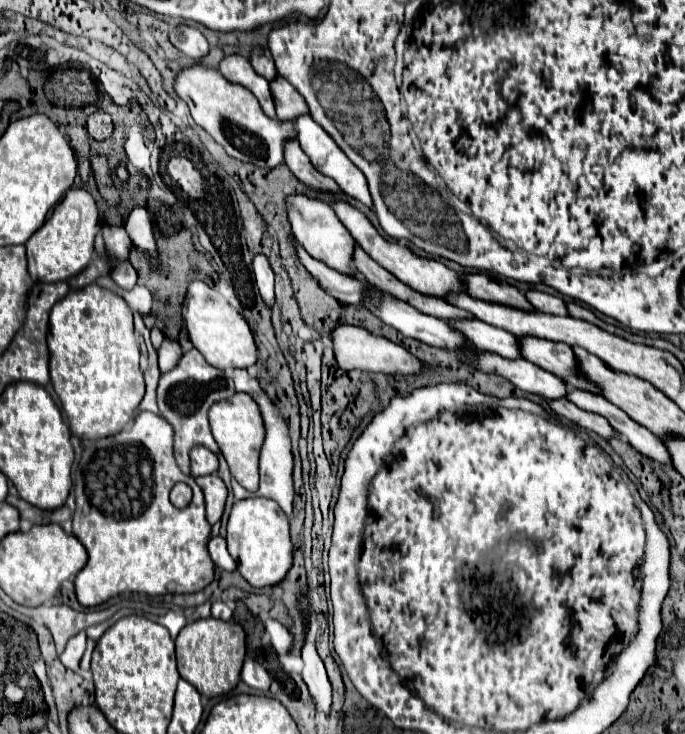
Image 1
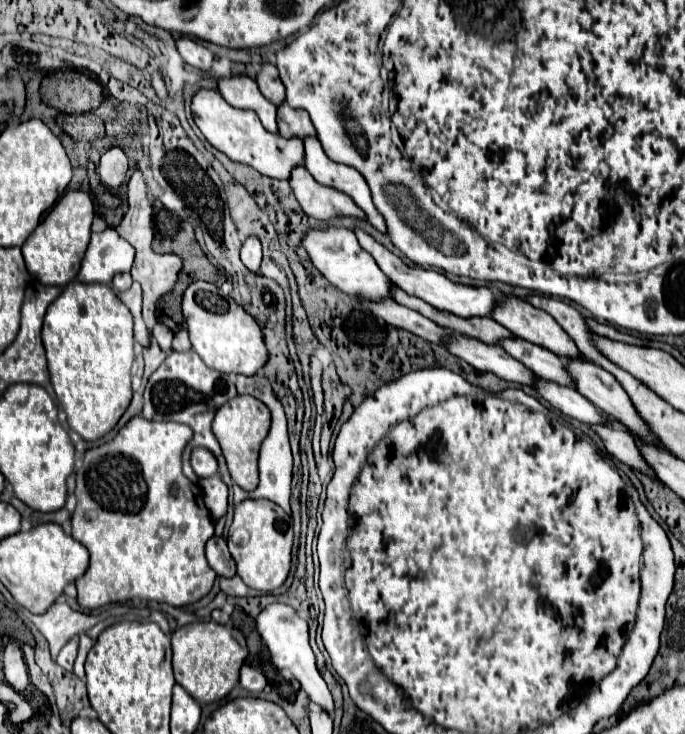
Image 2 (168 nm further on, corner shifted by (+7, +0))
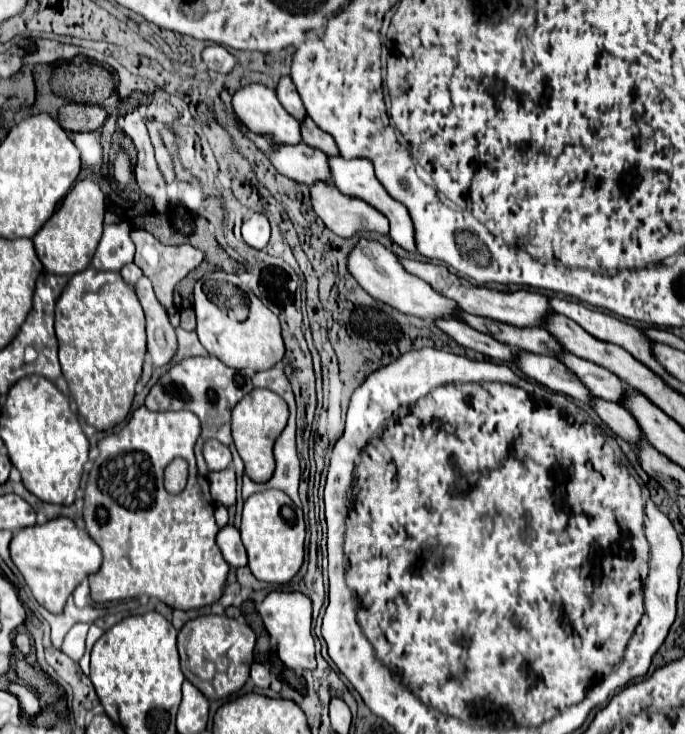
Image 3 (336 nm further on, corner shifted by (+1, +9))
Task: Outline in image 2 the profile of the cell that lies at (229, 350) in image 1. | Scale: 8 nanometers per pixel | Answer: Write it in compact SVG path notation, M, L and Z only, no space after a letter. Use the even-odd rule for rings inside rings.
M203 280L189 284L183 294L183 316L187 322L193 350L209 368L225 374L235 372L251 376L267 362L267 350L263 344L261 328L239 304L221 298L215 284Z

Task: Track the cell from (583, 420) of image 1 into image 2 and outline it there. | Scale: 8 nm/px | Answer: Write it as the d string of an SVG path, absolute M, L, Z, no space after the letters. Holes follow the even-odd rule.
M601 426L601 428L593 428L591 430L603 440L605 448L609 454L613 454L617 460L621 460L623 464L635 468L635 470L641 470L643 474L649 474L649 476L655 476L655 472L645 464L645 460L641 458L635 442L633 442L633 436L629 432L625 432L623 428L611 428L611 426Z

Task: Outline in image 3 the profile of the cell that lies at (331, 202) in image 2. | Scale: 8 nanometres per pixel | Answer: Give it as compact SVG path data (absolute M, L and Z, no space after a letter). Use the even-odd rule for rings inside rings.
M315 183L311 203L321 221L339 237L353 237L357 231L389 233L389 221L375 207L355 197L343 195L335 185Z

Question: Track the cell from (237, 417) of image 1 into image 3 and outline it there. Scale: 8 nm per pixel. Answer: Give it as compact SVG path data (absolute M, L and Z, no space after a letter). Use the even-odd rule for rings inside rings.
M253 389L249 395L245 395L233 409L233 419L231 419L231 429L233 429L233 439L235 447L245 463L245 473L255 481L255 483L265 483L271 479L275 471L275 459L273 459L273 443L285 429L289 419L289 407L287 403L275 395L269 389Z

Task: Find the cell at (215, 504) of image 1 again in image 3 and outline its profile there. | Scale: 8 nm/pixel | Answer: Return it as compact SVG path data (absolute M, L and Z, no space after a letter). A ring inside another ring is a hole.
M223 469L217 473L209 473L209 483L211 483L211 497L215 503L231 507L235 505L235 471Z

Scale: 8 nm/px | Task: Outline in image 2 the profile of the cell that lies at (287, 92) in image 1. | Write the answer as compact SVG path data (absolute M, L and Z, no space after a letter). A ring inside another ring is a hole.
M287 102L277 106L277 126L279 126L279 134L285 138L315 136L315 128L309 120L309 114L305 110L291 108Z

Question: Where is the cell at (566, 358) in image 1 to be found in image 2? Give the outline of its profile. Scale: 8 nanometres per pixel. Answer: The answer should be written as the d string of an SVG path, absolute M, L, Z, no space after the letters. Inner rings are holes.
M567 360L567 364L565 364L567 368L569 368L569 372L573 372L573 380L577 380L577 392L581 392L581 396L585 396L591 404L595 404L601 412L605 412L605 414L609 414L609 416L613 416L615 420L619 420L621 424L625 424L633 434L637 434L639 438L643 438L643 440L647 440L647 442L655 442L657 444L657 438L649 432L649 428L647 428L647 424L639 418L639 414L635 412L635 408L633 408L633 404L631 404L631 400L629 400L629 396L627 396L627 392L621 388L621 384L609 374L609 372L605 372L601 366L597 366L597 364L593 364L593 362L587 362L587 360Z

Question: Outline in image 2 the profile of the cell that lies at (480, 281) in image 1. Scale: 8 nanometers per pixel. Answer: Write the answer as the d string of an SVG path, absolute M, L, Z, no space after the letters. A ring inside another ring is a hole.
M501 296L497 300L497 308L493 308L493 320L497 320L499 324L503 324L509 332L513 332L515 336L523 338L523 340L529 340L533 344L539 344L551 352L555 352L557 356L563 356L563 358L575 358L575 356L581 356L577 346L573 344L573 340L565 334L565 330L543 310L531 306L529 302L517 298L517 296Z

